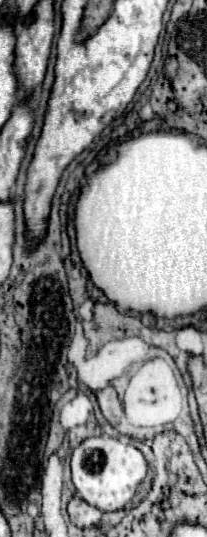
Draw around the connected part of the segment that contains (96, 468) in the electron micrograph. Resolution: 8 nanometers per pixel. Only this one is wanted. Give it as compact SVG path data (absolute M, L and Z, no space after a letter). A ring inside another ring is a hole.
M106 434L84 440L72 454L72 482L78 494L102 512L122 510L142 486L146 472L146 458L136 446L122 444L120 440L110 438Z

